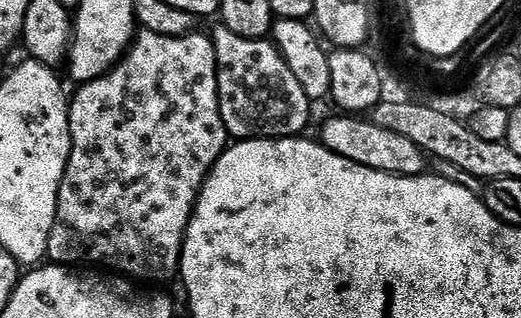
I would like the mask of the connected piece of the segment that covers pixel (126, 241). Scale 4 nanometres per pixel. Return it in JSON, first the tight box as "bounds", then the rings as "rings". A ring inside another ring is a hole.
{"bounds":[48,29,231,282],"rings":[[[141,29],[134,36],[128,53],[99,79],[84,82],[77,94],[72,94],[69,102],[69,130],[71,131],[71,155],[59,187],[59,199],[55,211],[55,223],[51,227],[48,260],[55,265],[66,267],[100,267],[117,275],[124,275],[134,282],[169,281],[178,276],[181,267],[181,252],[185,246],[185,232],[189,220],[193,218],[193,209],[197,206],[197,197],[205,180],[212,173],[215,163],[225,153],[231,138],[225,130],[223,115],[219,111],[217,94],[217,60],[212,36],[204,32],[188,33],[182,37],[155,35],[155,31]]]}

